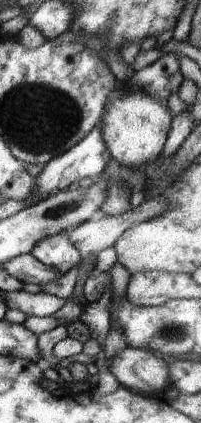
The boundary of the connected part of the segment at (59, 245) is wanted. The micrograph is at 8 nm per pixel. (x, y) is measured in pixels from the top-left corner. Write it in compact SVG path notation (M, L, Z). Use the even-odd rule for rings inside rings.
M66 233L39 240L30 251L30 254L40 261L49 270L64 274L79 263L80 253L72 246Z

